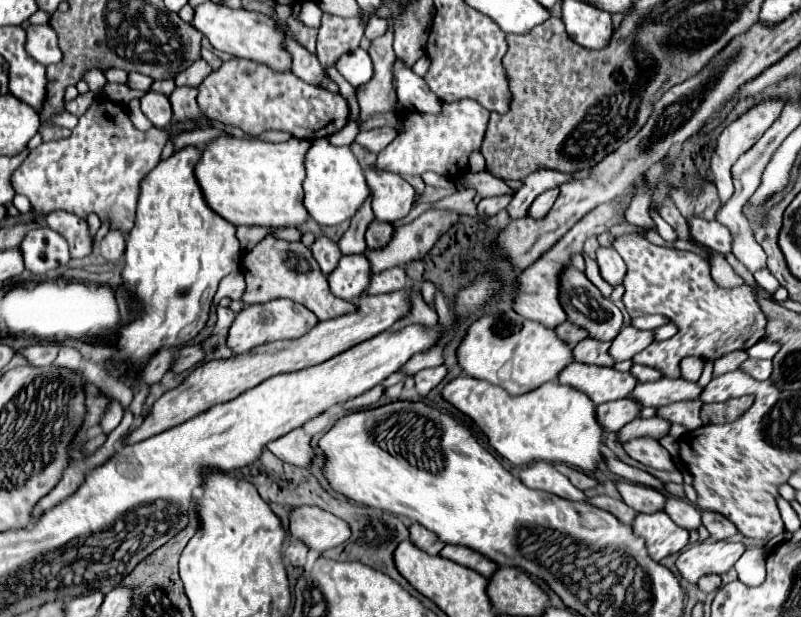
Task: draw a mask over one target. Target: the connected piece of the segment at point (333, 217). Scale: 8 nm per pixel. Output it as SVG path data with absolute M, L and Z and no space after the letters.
M326 138L314 140L310 152L306 154L306 180L304 180L304 206L308 214L324 226L336 226L344 220L350 220L360 206L370 196L368 184L360 170L358 160L348 146L332 146Z

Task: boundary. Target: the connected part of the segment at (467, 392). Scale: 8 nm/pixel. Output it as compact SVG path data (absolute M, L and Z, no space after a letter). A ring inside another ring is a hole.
M458 376L444 386L442 396L460 412L470 416L490 438L492 448L516 466L544 460L562 462L570 468L592 474L598 464L604 462L600 452L604 428L596 418L594 402L576 388L548 382L526 396L512 398L506 390L494 384L470 376Z

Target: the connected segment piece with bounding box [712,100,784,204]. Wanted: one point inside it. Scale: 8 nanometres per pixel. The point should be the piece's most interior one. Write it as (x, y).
(740, 136)

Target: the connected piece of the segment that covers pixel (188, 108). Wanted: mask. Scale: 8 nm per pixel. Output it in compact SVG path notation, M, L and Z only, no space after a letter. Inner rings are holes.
M176 88L168 98L172 102L172 110L174 110L174 122L182 122L188 118L200 120L202 126L210 126L210 122L204 120L204 114L200 112L198 104L196 104L196 96L198 96L198 88Z

